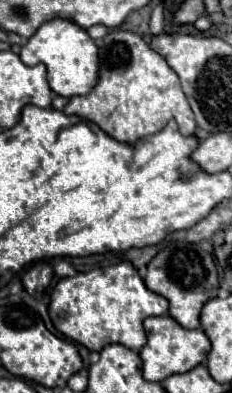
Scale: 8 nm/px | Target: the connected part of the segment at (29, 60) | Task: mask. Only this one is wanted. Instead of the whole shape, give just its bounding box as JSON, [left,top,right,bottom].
[20,17,98,97]

